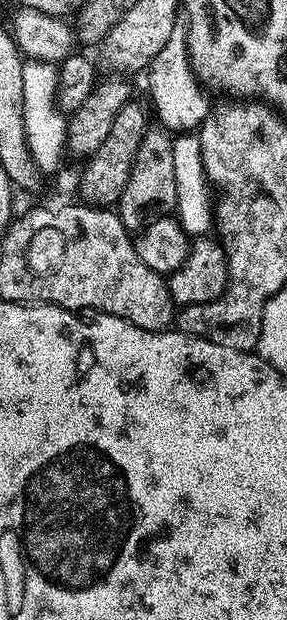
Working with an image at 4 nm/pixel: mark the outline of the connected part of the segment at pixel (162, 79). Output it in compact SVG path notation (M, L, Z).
M180 19L174 25L172 35L156 59L148 66L150 73L150 99L158 111L157 121L164 129L174 135L186 135L197 130L202 121L211 112L212 105L206 102L207 90L203 88L194 75L194 68L190 65L190 56L186 50L186 22Z

